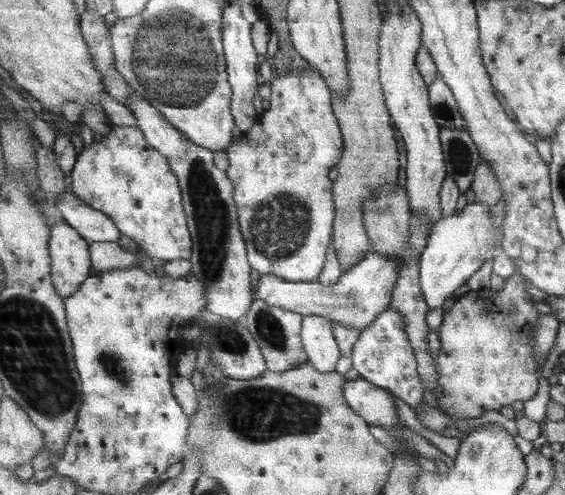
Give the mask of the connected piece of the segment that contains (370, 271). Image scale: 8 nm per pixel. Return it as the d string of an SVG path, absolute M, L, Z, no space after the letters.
M367 253L361 262L343 272L339 283L324 286L321 282L288 282L276 275L260 275L255 297L272 306L296 311L301 315L319 315L363 332L390 305L398 283L400 259L388 253Z

